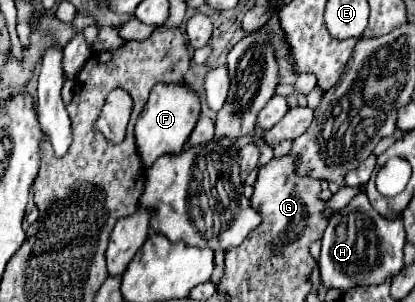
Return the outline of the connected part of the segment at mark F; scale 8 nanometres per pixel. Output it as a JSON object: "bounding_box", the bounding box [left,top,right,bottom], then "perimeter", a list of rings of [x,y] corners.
{"bounding_box":[136,84,200,168],"perimeter":[[[156,84],[136,122],[136,146],[140,150],[140,158],[144,158],[146,168],[152,166],[152,162],[156,162],[156,158],[160,158],[162,154],[184,150],[198,118],[200,96],[188,84]]]}

